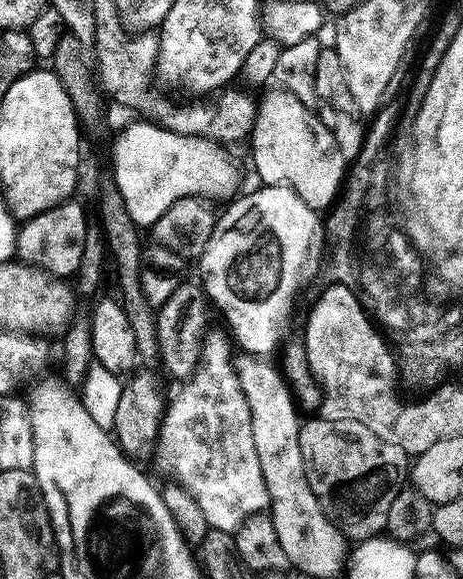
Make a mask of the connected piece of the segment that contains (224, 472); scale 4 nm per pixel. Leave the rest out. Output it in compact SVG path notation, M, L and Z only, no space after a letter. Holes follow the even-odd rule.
M210 331L202 337L201 356L194 372L183 384L187 385L174 398L170 397L165 406L157 431L156 446L158 445L163 463L174 472L173 480L190 492L192 499L200 505L200 511L204 511L210 528L233 533L245 517L265 510L270 504L270 496L264 483L264 475L260 471L256 443L252 439L252 415L248 399L240 385L235 354L230 354L232 341L225 332L222 333ZM214 459L226 459L226 465L214 465Z

